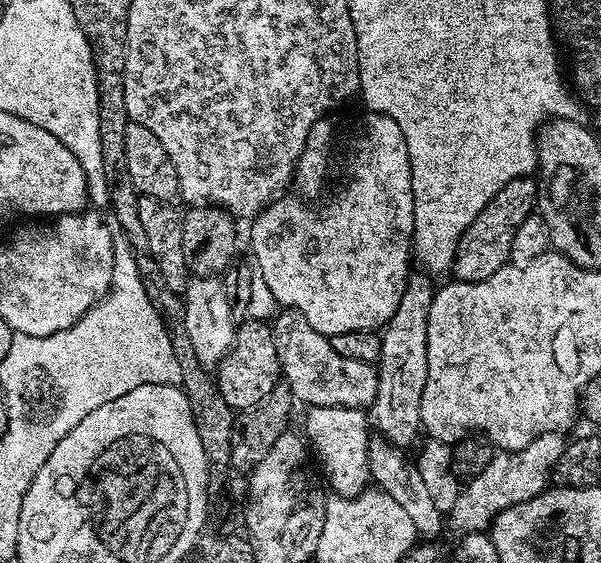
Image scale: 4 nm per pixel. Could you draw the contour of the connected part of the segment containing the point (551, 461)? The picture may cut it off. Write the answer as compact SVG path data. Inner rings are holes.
M562 432L542 433L533 439L533 443L529 443L529 447L496 452L489 467L485 467L477 479L462 486L457 503L449 514L450 528L452 525L460 529L459 533L463 535L490 530L492 521L501 511L544 493L551 481L551 472L555 470L557 459L561 459L566 446L567 441Z

